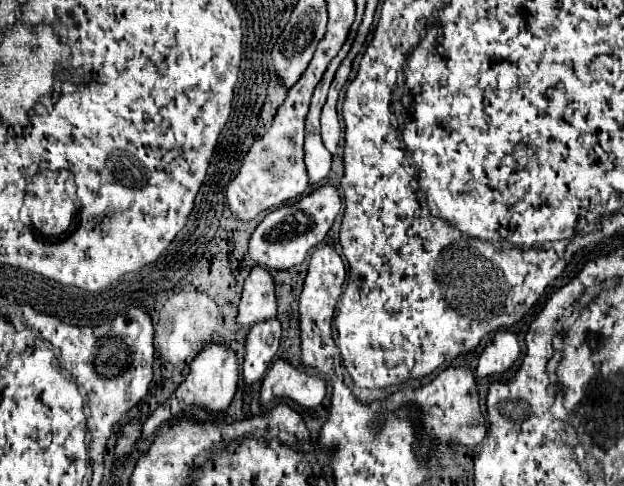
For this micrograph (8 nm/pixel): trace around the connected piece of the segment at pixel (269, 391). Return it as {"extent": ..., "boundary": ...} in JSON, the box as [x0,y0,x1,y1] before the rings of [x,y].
{"extent":[260,361,326,407],"boundary":[[[274,361],[260,389],[260,403],[268,405],[278,397],[288,397],[298,405],[316,407],[326,395],[326,383],[306,371],[290,367],[286,361]]]}

